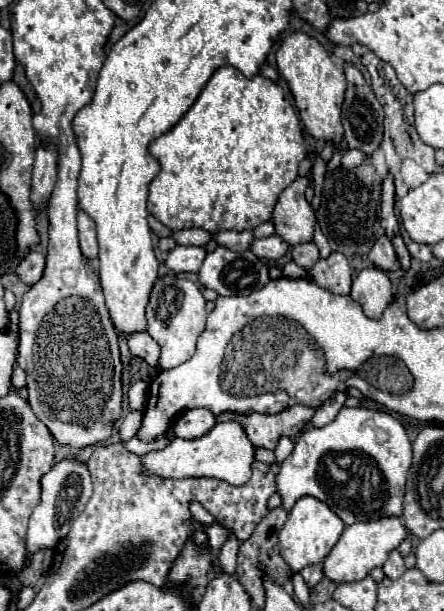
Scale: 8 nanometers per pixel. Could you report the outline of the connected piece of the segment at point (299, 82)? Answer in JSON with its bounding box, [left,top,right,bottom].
[276,33,346,147]

